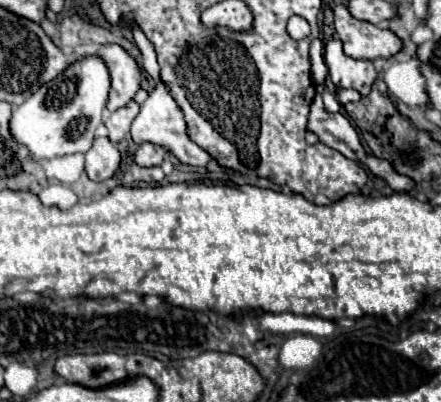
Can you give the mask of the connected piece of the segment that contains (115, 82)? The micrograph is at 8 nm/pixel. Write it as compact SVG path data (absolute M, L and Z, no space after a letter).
M107 44L107 46L99 48L95 52L95 56L99 56L105 62L105 66L109 68L111 92L109 92L109 100L107 100L107 110L115 112L117 108L125 106L139 90L141 76L139 76L137 62L117 44Z

